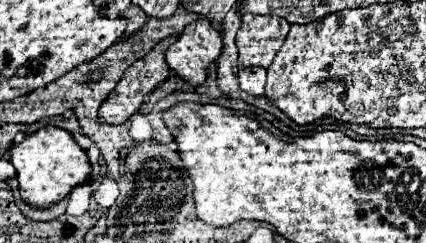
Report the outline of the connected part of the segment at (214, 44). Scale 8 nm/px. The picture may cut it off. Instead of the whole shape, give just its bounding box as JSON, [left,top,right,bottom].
[165,18,221,86]

